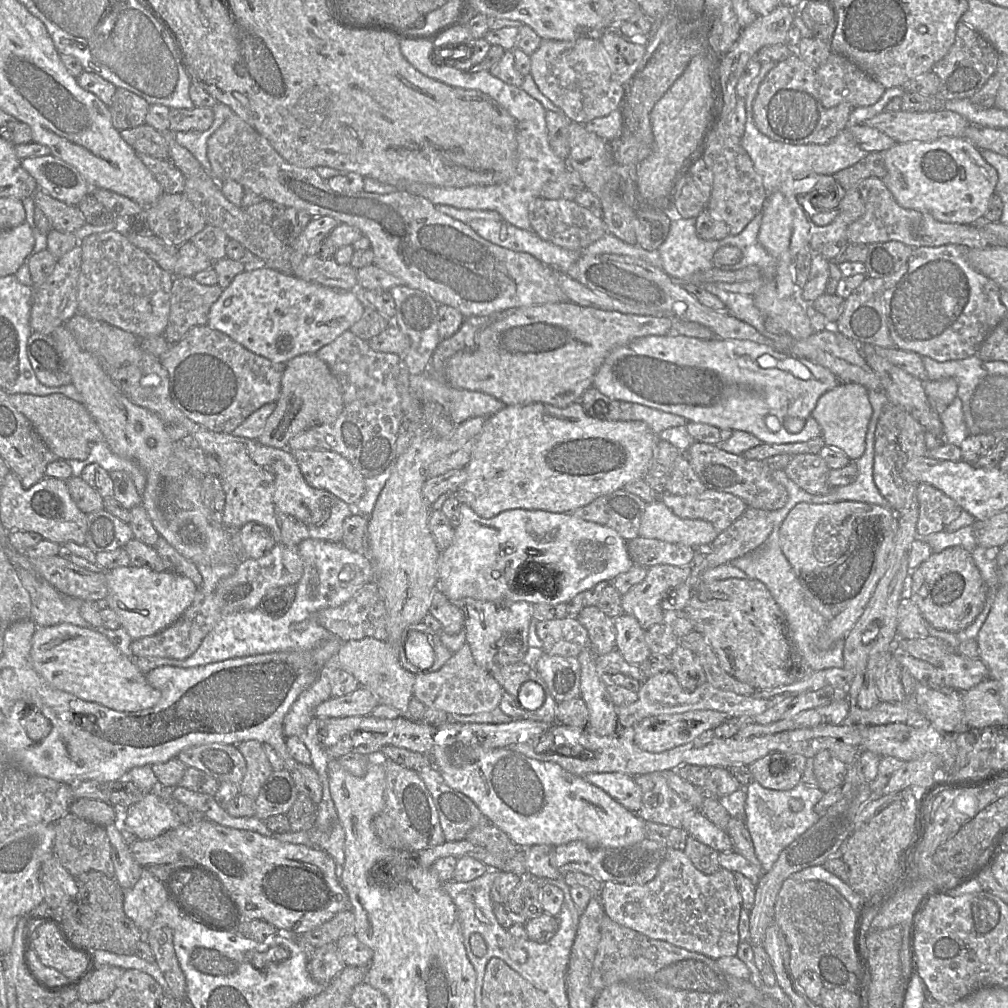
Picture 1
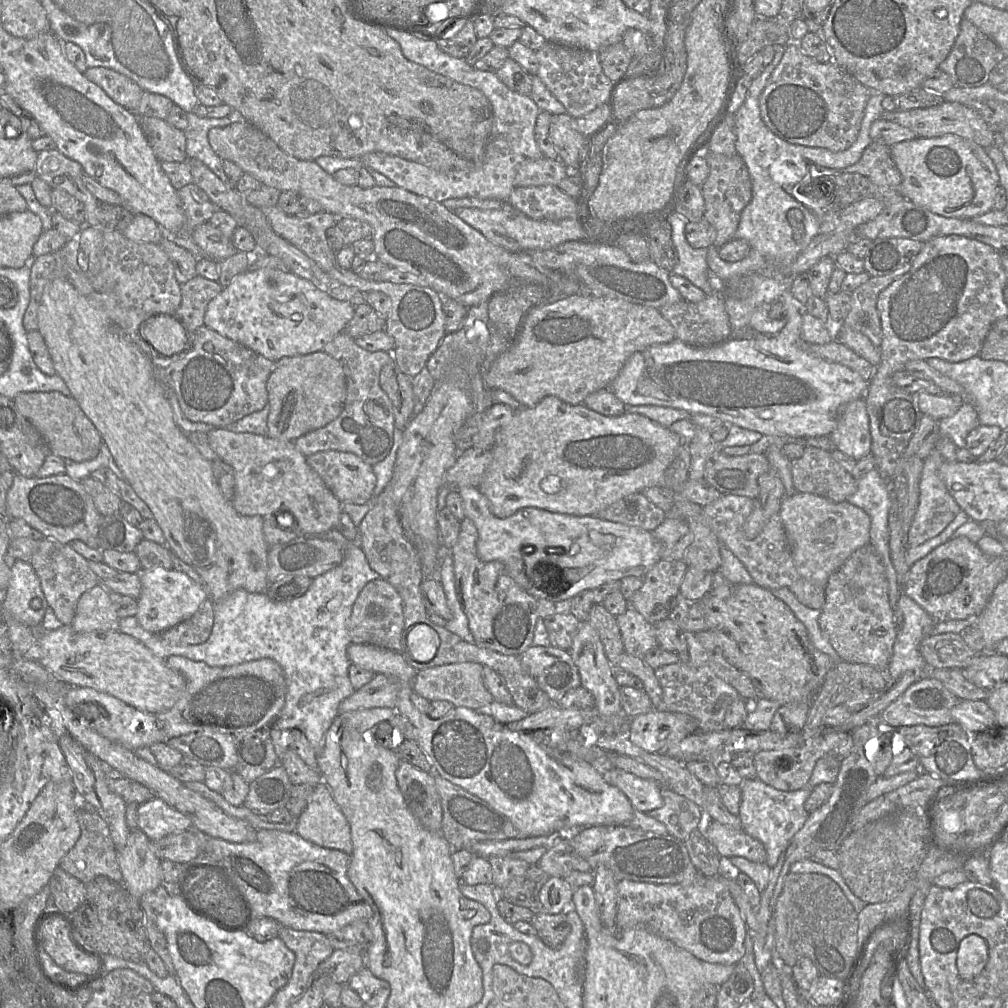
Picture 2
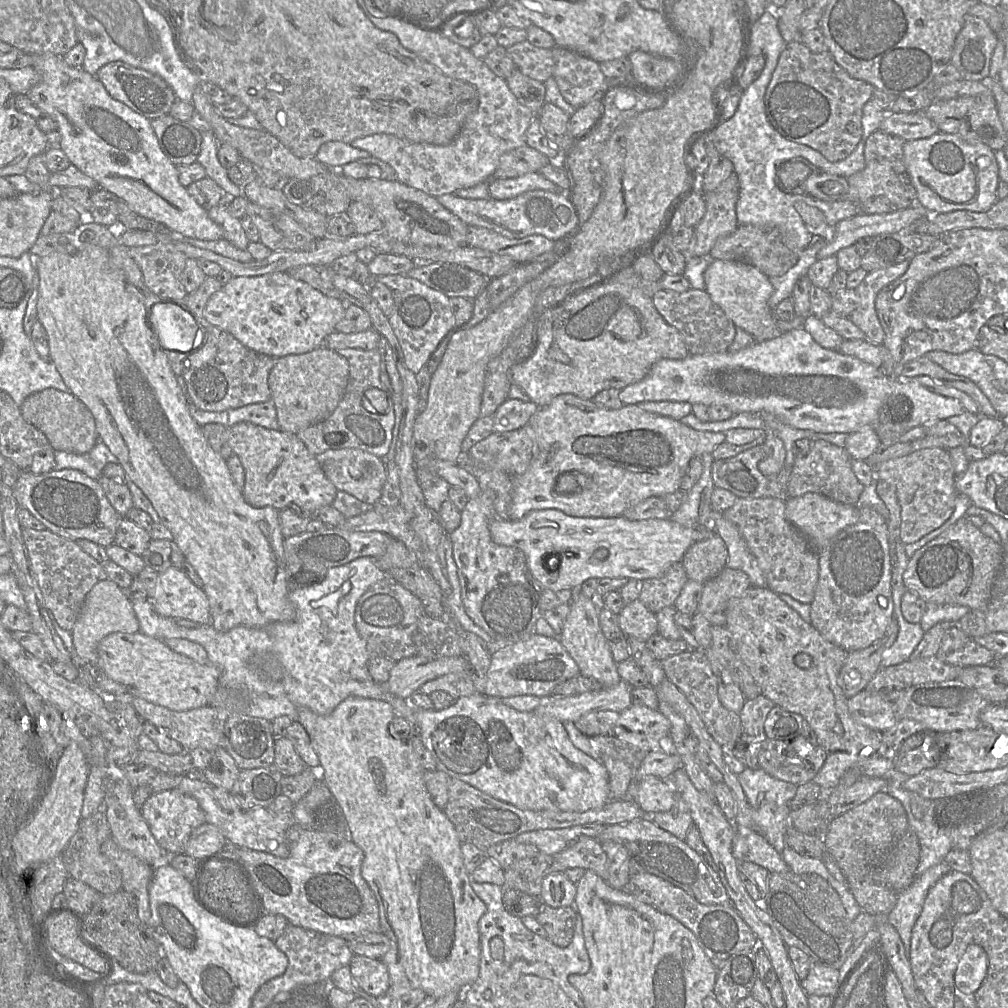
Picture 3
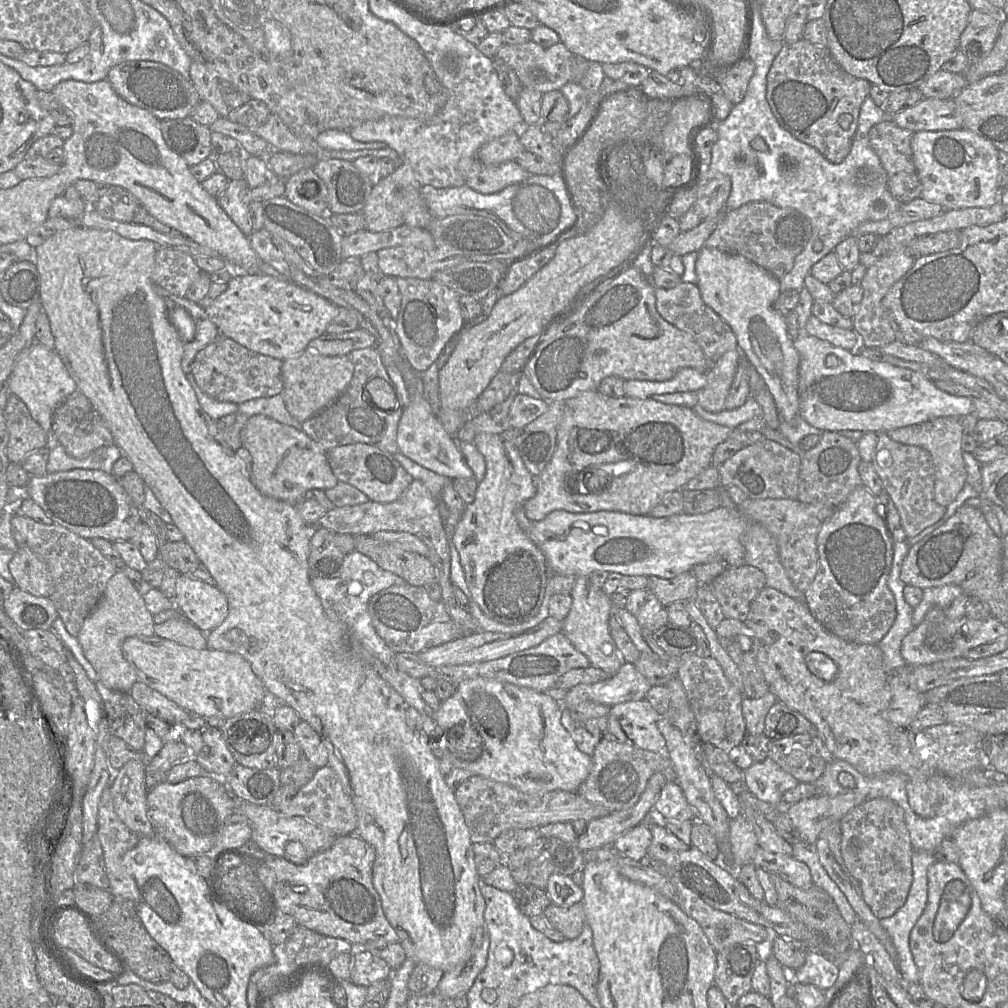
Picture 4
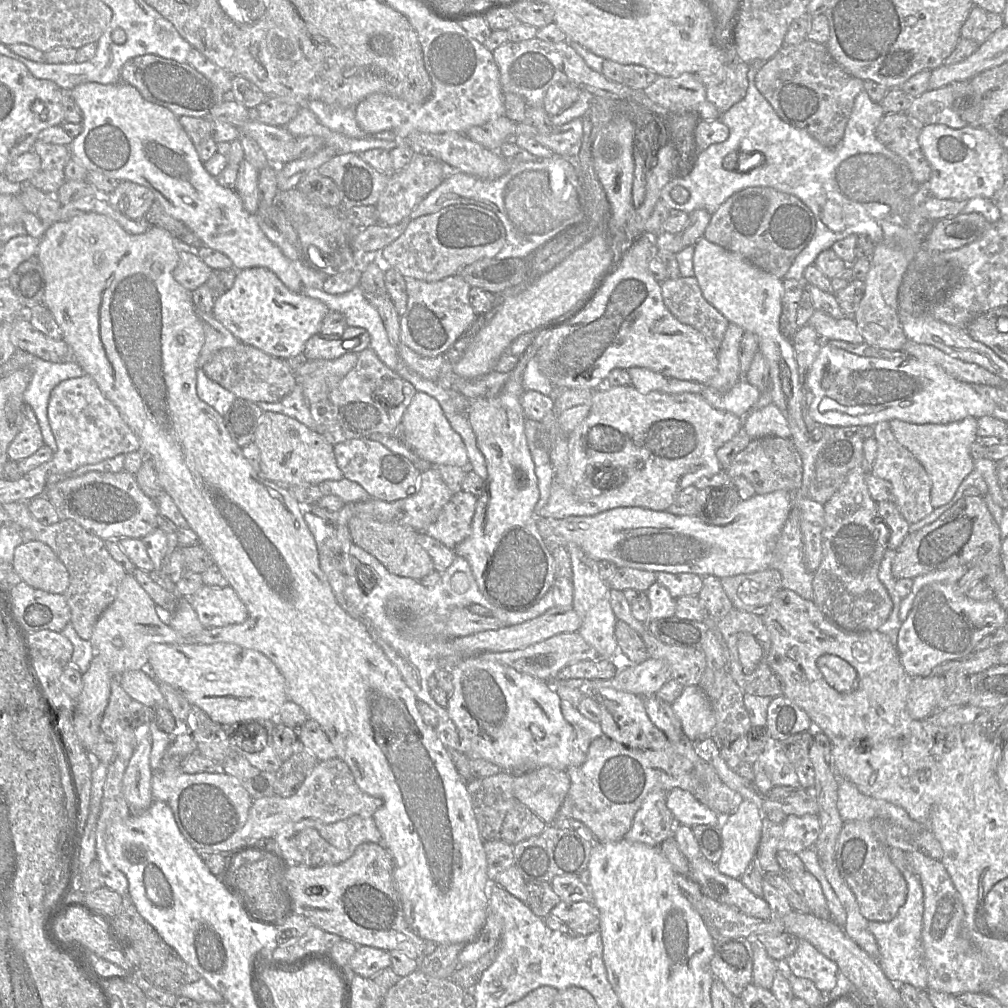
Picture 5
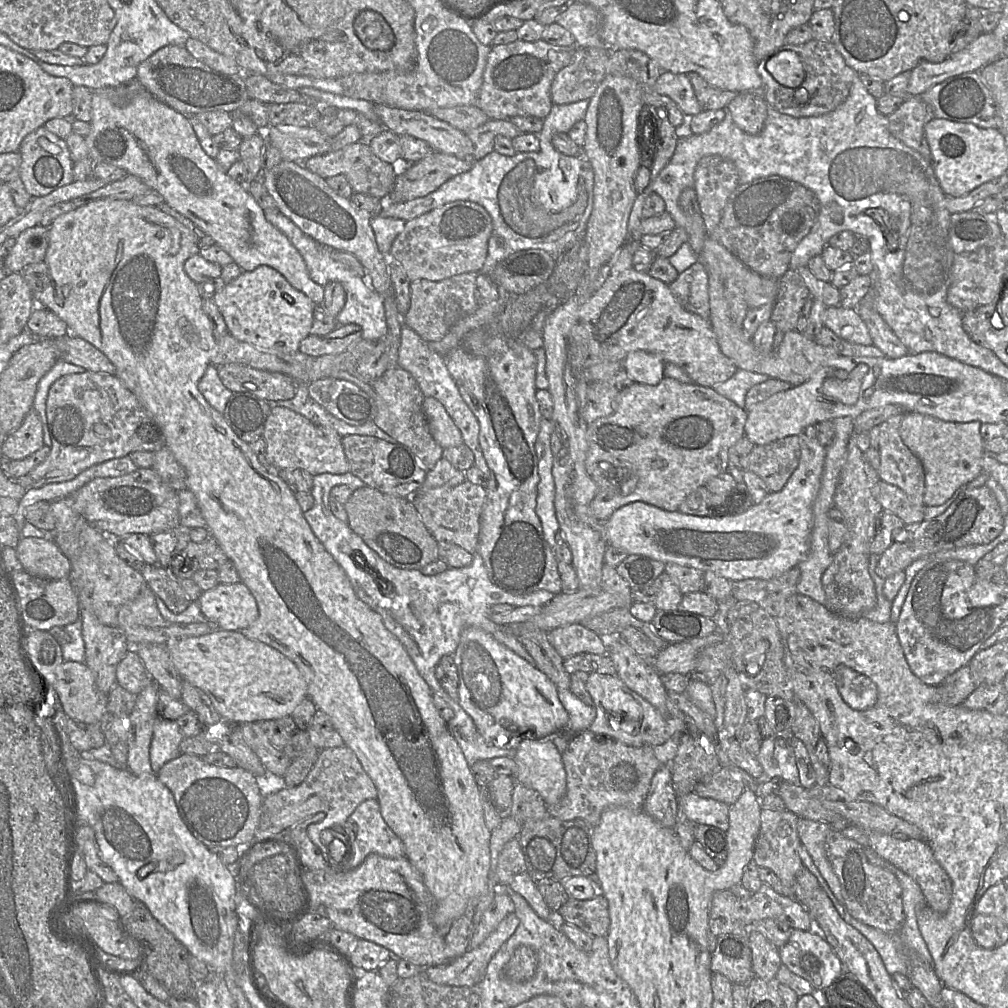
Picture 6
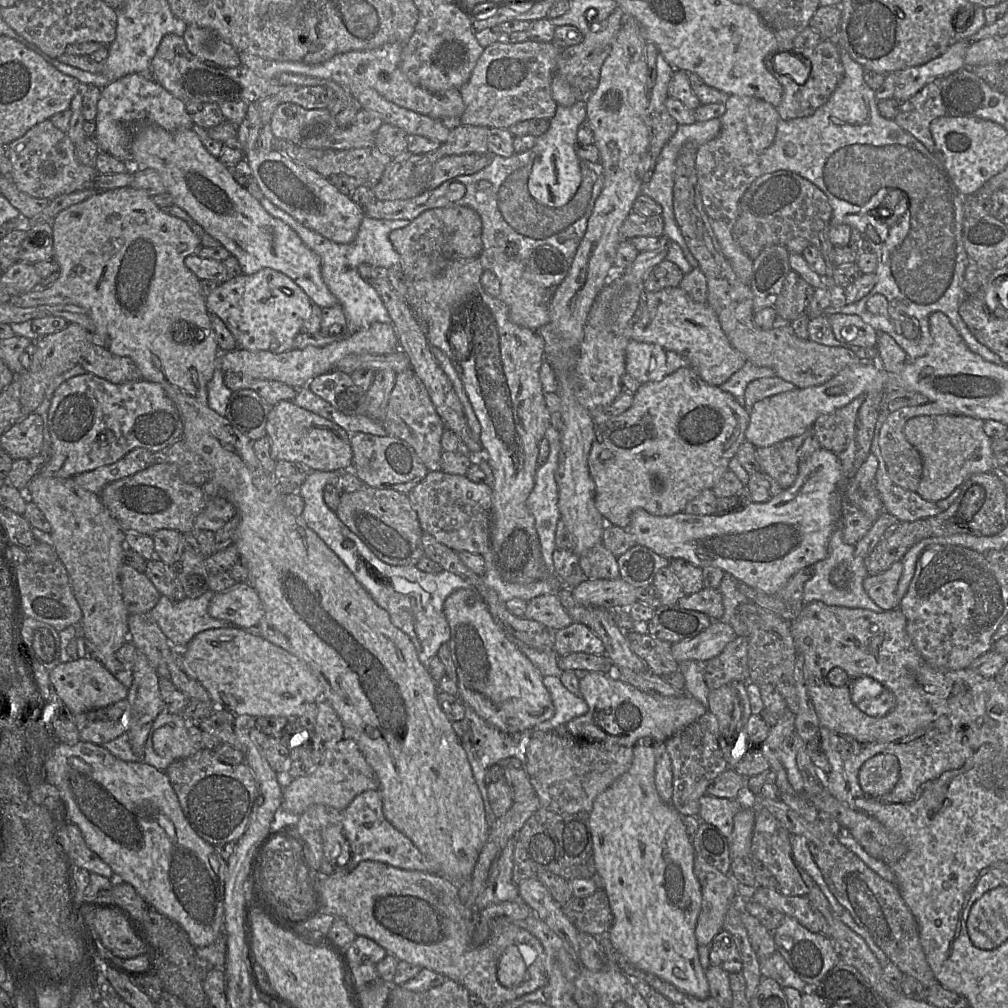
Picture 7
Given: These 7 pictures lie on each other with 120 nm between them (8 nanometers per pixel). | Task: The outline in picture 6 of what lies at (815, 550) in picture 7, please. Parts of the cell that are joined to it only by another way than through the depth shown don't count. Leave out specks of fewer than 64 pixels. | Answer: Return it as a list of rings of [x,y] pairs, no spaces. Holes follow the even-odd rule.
[[[802,432],[800,434],[800,459],[795,471],[792,473],[782,490],[778,492],[769,493],[761,500],[760,503],[752,503],[744,512],[738,514],[735,514],[737,510],[733,510],[733,508],[731,508],[729,511],[726,512],[726,515],[722,517],[698,517],[680,513],[678,510],[662,510],[645,502],[635,501],[618,508],[616,511],[614,511],[614,513],[609,517],[608,520],[603,522],[603,529],[607,540],[607,544],[625,551],[628,555],[638,554],[664,563],[671,562],[682,566],[689,566],[698,569],[702,572],[710,571],[726,578],[729,581],[739,581],[752,578],[763,580],[775,578],[790,570],[791,568],[796,567],[808,556],[810,548],[810,537],[813,528],[813,504],[820,490],[825,459],[826,447],[822,446],[817,440],[817,438],[810,439],[803,435]]]

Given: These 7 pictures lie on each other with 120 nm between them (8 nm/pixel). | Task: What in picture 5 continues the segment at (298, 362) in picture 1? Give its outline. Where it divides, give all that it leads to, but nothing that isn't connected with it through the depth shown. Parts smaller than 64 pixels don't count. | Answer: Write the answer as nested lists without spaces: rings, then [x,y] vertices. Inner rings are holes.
[[[347,353],[333,360],[306,359],[296,365],[295,379],[305,399],[313,404],[325,399],[357,363],[356,353]]]

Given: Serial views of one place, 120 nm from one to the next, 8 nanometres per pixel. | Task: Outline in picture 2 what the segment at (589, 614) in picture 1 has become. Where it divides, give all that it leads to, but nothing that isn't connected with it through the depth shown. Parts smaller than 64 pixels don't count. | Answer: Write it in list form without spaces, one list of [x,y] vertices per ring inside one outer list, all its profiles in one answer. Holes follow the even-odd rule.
[[[600,603],[590,608],[587,621],[597,631],[606,657],[611,663],[614,662],[625,652],[616,617]]]

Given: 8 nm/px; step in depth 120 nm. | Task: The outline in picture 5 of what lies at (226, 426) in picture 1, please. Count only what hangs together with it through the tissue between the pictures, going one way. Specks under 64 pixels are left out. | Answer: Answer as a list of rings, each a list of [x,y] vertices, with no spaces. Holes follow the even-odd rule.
[[[244,343],[217,351],[204,364],[205,375],[232,392],[236,398],[257,402],[278,402],[289,394],[296,385],[290,361],[273,357]]]

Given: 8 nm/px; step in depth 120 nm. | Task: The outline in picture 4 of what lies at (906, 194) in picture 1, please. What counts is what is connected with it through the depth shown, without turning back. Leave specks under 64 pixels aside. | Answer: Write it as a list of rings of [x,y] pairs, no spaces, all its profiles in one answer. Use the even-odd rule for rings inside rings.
[[[965,128],[919,131],[913,134],[911,148],[914,165],[922,184],[921,197],[924,200],[939,204],[944,210],[989,207],[998,201],[1001,192],[998,186],[1000,173],[999,150],[990,141]]]

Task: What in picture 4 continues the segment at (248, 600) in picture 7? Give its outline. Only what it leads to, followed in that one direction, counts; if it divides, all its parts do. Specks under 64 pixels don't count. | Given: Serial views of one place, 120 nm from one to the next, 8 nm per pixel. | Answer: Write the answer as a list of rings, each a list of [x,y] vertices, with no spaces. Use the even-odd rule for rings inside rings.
[[[179,575],[172,600],[180,616],[204,633],[218,627],[228,615],[225,594],[215,584],[204,583],[191,575]]]

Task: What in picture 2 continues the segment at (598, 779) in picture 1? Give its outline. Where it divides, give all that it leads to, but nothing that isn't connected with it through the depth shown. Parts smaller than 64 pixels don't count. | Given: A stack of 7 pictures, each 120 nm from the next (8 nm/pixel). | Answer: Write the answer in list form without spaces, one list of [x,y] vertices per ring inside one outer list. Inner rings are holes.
[[[600,768],[605,782],[623,792],[636,811],[648,813],[663,806],[662,786],[658,783],[618,768]]]

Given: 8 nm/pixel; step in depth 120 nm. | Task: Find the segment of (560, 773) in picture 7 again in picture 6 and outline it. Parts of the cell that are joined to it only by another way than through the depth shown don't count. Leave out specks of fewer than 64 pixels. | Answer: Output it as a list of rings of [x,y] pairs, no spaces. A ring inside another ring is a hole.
[[[589,730],[571,738],[564,732],[556,732],[546,739],[551,740],[560,752],[566,772],[566,794],[557,804],[547,806],[549,816],[562,821],[582,819],[593,828],[608,808],[642,810],[653,775],[662,766],[652,746],[627,746]]]

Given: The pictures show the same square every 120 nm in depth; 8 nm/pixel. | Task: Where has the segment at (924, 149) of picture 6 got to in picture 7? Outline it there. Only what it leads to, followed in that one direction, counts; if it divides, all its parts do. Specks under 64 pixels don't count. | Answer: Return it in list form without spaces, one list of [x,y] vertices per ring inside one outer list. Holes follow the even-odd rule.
[[[941,79],[925,85],[914,96],[902,102],[894,121],[935,154],[930,123],[947,115],[941,95]]]

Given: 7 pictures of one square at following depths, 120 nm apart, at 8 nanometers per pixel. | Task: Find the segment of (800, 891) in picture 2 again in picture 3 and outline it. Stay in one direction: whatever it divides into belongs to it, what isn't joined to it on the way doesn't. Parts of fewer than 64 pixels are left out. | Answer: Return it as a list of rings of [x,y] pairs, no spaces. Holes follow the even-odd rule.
[[[771,873],[768,893],[762,902],[787,947],[797,947],[805,952],[815,964],[839,970],[844,964],[853,940],[853,921],[844,909],[840,896],[827,880],[814,873]]]

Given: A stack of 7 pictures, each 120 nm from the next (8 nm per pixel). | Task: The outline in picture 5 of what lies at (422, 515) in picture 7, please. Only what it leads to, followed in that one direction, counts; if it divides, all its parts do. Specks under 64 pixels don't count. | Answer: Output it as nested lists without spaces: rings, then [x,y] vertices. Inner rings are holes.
[[[463,490],[452,495],[425,534],[454,549],[471,533],[477,500],[476,496]]]

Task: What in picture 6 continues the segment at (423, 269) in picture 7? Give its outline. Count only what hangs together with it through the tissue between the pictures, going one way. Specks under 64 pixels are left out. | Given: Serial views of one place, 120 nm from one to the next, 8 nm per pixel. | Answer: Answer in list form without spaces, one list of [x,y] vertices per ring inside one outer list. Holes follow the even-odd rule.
[[[463,200],[447,203],[418,218],[407,221],[403,231],[391,246],[388,260],[403,268],[410,283],[417,280],[439,282],[464,273],[478,274],[487,257],[488,240],[492,230],[492,218],[481,205]]]

